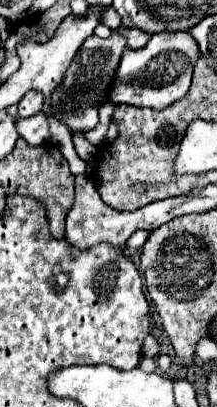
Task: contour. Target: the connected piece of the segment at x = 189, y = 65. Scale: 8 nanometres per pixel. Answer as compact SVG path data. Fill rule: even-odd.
M157 33L149 39L143 49L127 49L123 51L123 59L119 65L119 75L115 77L115 91L111 91L113 103L127 103L137 107L151 107L151 109L165 109L171 103L183 99L191 85L193 67L199 59L199 45L189 35L183 33Z

